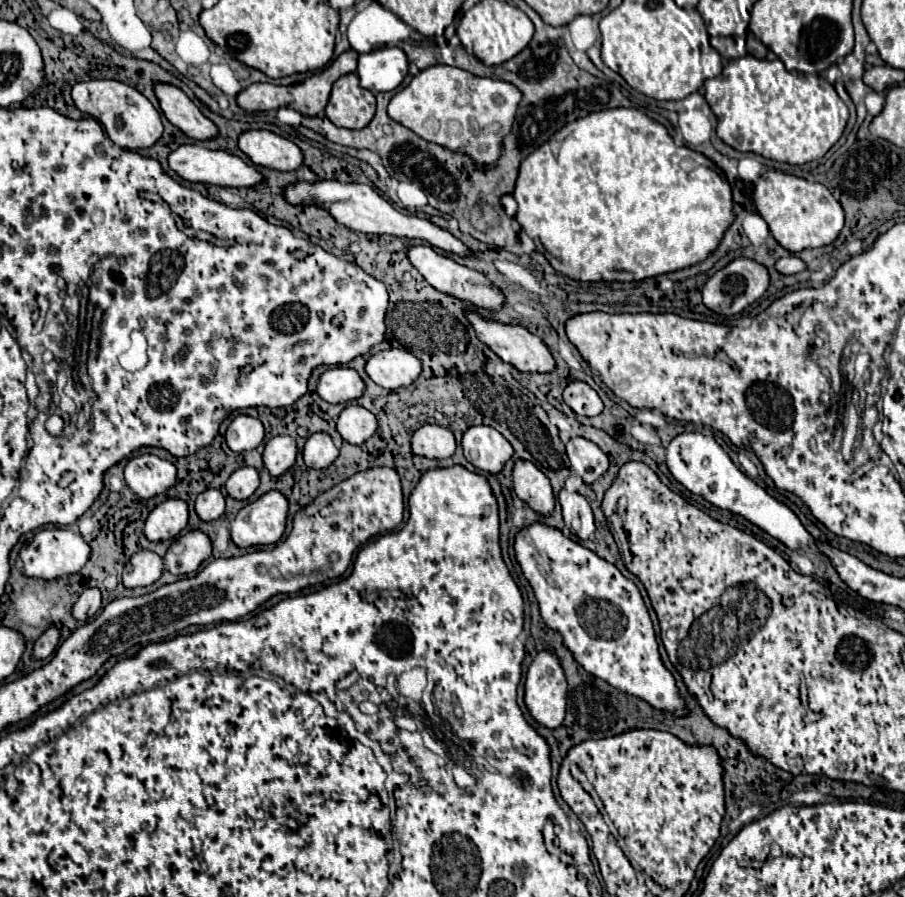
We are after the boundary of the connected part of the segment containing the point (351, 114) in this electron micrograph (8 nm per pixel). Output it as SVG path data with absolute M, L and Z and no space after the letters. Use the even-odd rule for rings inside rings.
M346 74L334 82L326 104L326 116L330 122L342 128L360 130L374 118L374 112L376 98L370 90L364 90L358 84L356 74Z

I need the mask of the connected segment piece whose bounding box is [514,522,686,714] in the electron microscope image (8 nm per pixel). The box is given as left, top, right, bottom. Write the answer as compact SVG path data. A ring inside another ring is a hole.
M534 522L516 534L514 556L520 564L524 578L530 582L534 590L544 624L554 632L562 634L564 646L572 650L576 662L586 672L610 682L614 688L622 692L634 694L650 702L658 710L670 710L672 714L686 714L676 682L660 660L658 642L656 642L648 608L642 600L638 586L630 578L626 578L614 564L606 562L604 558L600 558L580 542L566 538L558 528L546 526L542 522Z

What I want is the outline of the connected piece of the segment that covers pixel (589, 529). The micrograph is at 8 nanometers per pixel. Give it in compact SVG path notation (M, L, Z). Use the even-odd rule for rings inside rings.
M562 488L558 502L562 506L562 516L570 532L580 540L588 540L594 534L594 516L586 498L578 492L568 492L566 488Z

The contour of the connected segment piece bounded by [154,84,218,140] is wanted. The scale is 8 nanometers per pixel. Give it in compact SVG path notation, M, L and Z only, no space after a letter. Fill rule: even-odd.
M156 84L156 96L164 116L180 128L188 138L194 140L210 140L218 136L218 128L212 120L208 120L198 106L176 86Z

